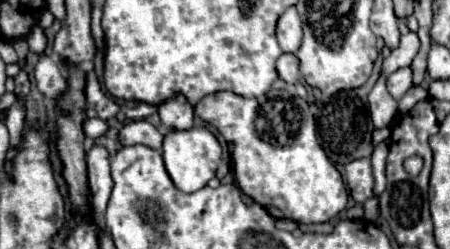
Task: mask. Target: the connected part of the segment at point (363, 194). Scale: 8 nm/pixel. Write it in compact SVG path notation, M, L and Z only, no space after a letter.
M362 158L362 160L346 164L346 182L350 188L350 196L358 204L364 204L368 198L372 198L374 196L374 176L372 176L370 160Z

